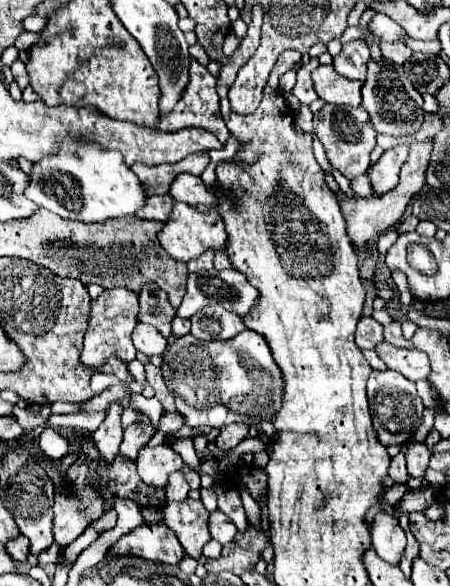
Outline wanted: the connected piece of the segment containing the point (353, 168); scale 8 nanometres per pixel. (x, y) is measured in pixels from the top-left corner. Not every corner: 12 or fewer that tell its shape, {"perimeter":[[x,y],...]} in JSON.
{"perimeter":[[325,104],[313,116],[327,160],[353,180],[377,144],[361,106]]}

